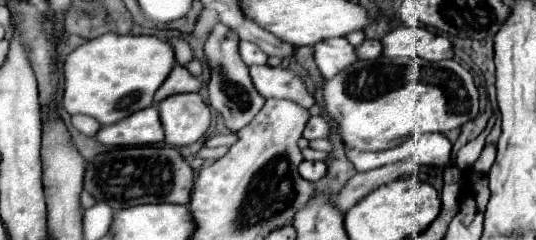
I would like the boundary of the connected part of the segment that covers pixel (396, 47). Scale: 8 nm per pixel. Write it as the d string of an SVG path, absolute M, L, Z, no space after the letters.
M399 26L385 34L381 44L387 58L421 58L427 62L453 58L453 44L427 28Z

